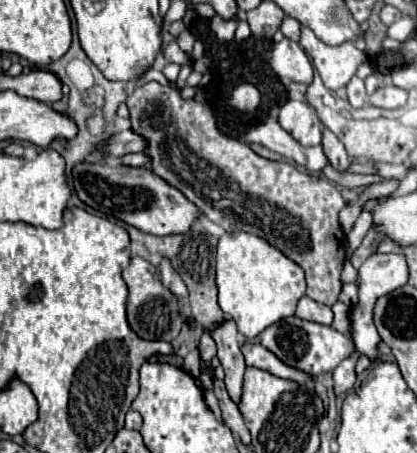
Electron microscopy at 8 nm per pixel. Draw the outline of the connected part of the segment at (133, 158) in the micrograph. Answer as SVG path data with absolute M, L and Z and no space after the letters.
M127 153L121 157L121 163L125 165L131 165L131 167L145 167L151 171L151 165L149 165L149 157L145 157L143 153Z

